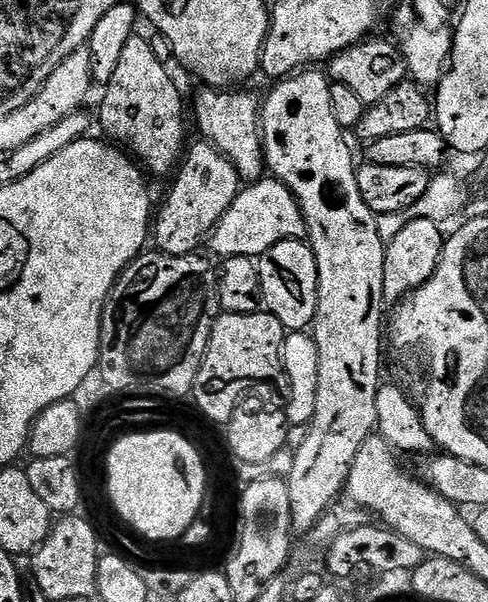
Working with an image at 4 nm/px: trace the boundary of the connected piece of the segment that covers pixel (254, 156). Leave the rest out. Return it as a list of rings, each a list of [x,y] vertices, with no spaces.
[[[199,88],[195,94],[195,120],[204,139],[224,154],[237,168],[240,179],[250,184],[258,182],[265,174],[263,160],[263,116],[261,102],[257,97],[246,94],[246,89],[232,88],[217,90]]]

